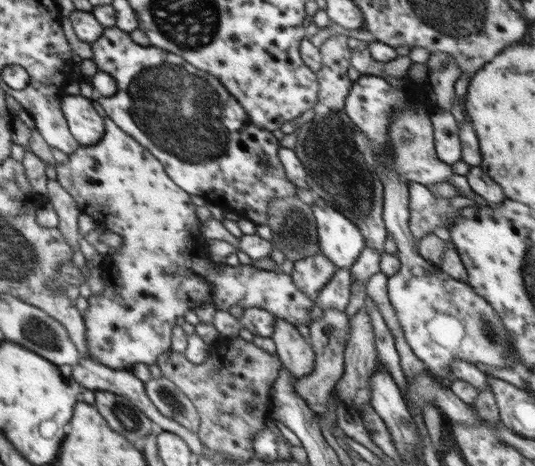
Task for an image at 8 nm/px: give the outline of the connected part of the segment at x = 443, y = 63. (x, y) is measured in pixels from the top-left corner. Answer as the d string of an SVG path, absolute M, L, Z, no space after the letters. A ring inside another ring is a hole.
M435 52L429 57L427 64L429 82L437 95L439 108L450 111L454 93L454 84L461 76L462 70L451 54Z

